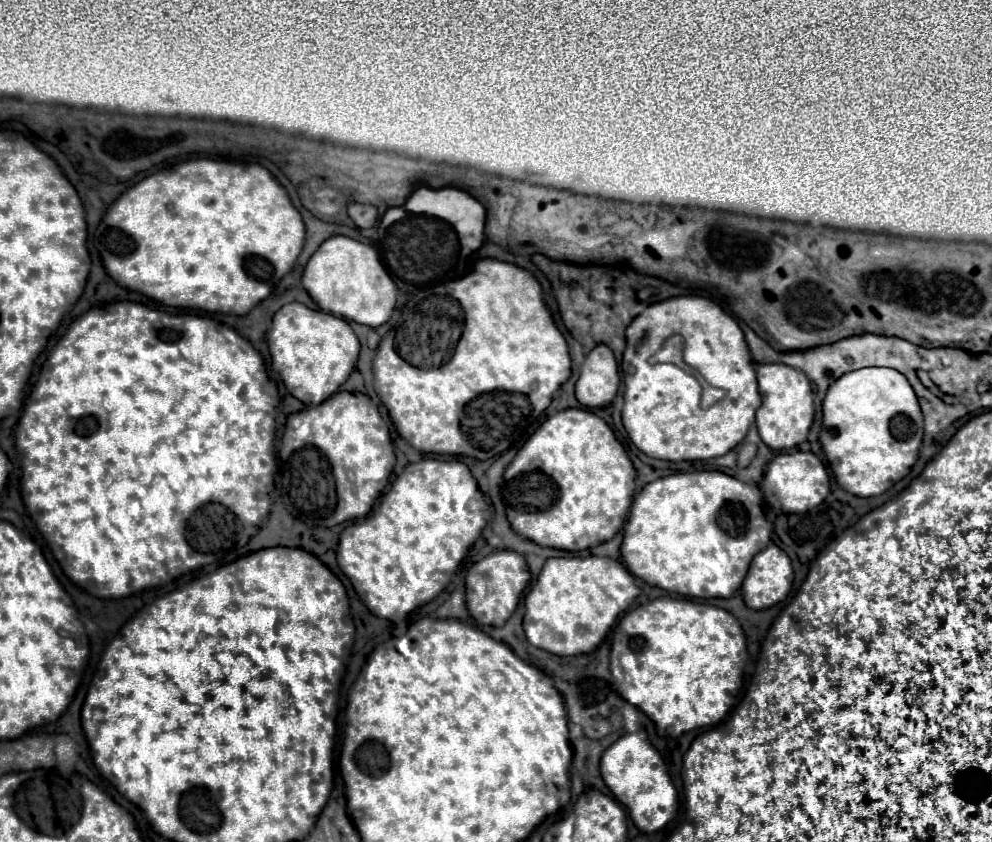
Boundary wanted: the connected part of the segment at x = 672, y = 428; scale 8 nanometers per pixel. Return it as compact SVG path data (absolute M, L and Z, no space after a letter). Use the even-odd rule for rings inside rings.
M681 295L659 301L635 317L627 327L627 349L623 353L621 371L627 373L623 381L623 425L631 441L645 455L655 459L703 461L729 453L745 439L751 423L755 421L755 411L761 405L755 365L741 327L717 303L697 295ZM671 335L683 335L685 363L695 367L707 383L727 389L725 399L709 409L701 409L689 405L681 407L681 403L667 403L665 397L659 397L657 379L649 377L649 357L655 355L663 341Z

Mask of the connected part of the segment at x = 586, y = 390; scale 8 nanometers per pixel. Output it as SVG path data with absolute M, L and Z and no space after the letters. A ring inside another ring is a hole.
M597 345L581 365L581 375L575 383L575 397L581 405L593 409L603 407L617 395L621 377L613 351L607 345Z

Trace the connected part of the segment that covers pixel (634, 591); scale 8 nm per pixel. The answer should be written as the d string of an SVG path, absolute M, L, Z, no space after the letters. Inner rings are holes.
M595 555L549 558L525 597L523 629L527 641L559 657L591 653L611 629L613 619L617 619L637 595L641 595L641 589L635 585L635 577L617 559Z

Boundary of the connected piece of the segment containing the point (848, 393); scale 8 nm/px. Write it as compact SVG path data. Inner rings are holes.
M865 367L841 375L827 389L827 395L823 399L823 429L819 433L819 441L837 483L845 491L859 497L873 497L891 489L897 481L909 475L911 467L917 461L921 439L923 413L919 409L917 395L903 373L891 367Z

